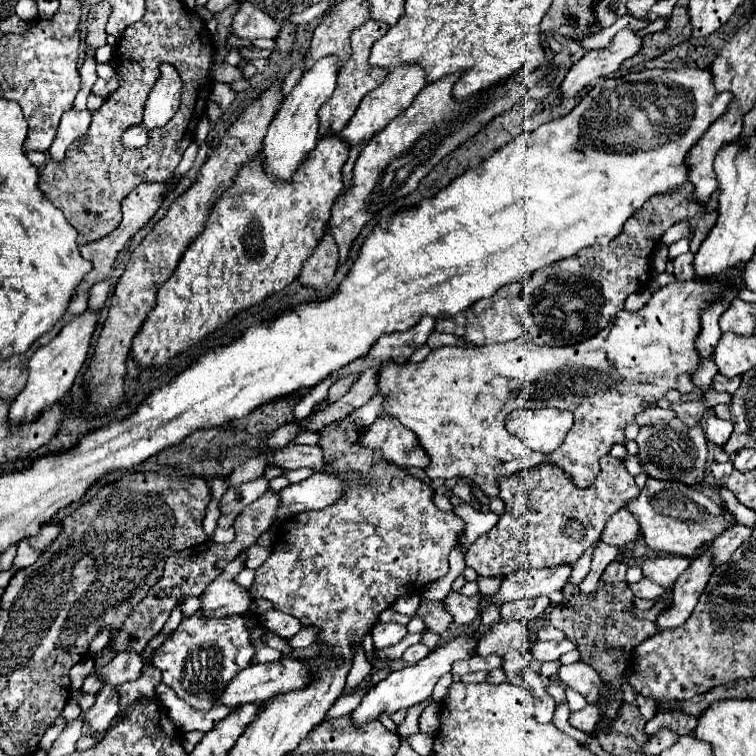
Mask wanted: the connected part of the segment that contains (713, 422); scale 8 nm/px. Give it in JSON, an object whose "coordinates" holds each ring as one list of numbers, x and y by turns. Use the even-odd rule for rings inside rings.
{"coordinates":[[708,415,708,419,706,419,706,437,714,445,724,445,730,439,732,429,734,429,732,421,718,419,716,415]]}

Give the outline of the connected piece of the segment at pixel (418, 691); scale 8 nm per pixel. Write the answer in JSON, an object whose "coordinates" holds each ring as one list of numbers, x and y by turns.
{"coordinates":[[458,635,458,637,442,643,442,645,436,647,434,651,430,651,420,663,392,671,384,681,380,681,376,687,372,687,372,689,368,691,368,695,362,699,360,707,358,707,356,711,352,711,354,723,356,723,356,725,362,725,362,723,366,723,366,721,378,719,384,711,386,711,388,715,392,715,392,713,398,711,398,709,408,709,408,707,424,701,426,697,430,697,436,681,438,681,442,675,450,673,454,661,472,657,472,653,474,653,474,649,476,649,476,643,478,643,478,641,474,639,474,635]]}

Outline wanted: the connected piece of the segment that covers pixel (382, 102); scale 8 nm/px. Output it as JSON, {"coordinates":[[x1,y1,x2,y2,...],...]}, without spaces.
{"coordinates":[[404,63,404,65,396,67,394,71,388,73,388,77,384,79,384,83,382,83,380,87,376,87,376,91,370,91,370,93,362,99,356,115,354,115,354,117,350,119,350,123,340,131,340,137,342,137,348,145,358,145,360,141,370,139,376,131,382,131,394,117,398,117,404,109,408,109,410,103,414,101,414,97,416,97,426,85,428,85,426,73,424,73,424,69,422,69,418,63]]}

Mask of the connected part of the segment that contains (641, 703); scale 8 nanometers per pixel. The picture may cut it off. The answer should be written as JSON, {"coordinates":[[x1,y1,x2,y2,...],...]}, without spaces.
{"coordinates":[[638,695,638,697,636,697,636,707,638,707,640,715,642,715,646,721,656,715,656,703,652,703,652,699,644,699,642,695]]}

